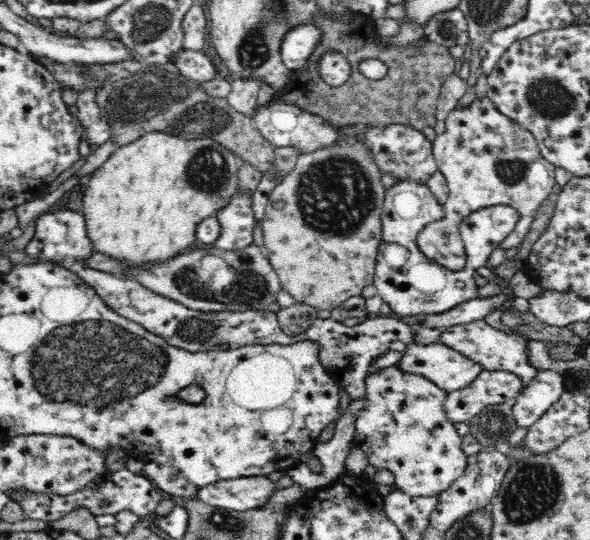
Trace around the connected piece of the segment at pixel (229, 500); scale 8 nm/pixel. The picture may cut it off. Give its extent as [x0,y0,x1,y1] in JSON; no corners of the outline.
[197,476,275,512]

